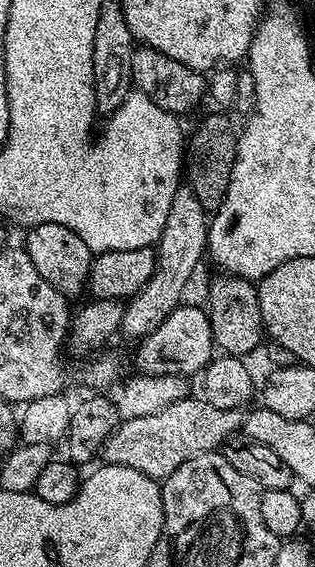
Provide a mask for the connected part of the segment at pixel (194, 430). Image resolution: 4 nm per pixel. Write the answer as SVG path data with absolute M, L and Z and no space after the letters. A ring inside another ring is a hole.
M187 397L144 417L122 419L118 428L102 446L100 455L106 463L136 469L159 481L169 480L192 457L205 451L217 451L226 440L243 430L247 412L220 409L203 397Z

